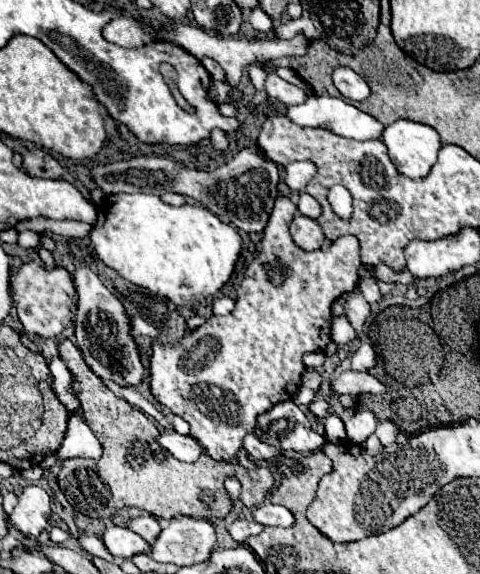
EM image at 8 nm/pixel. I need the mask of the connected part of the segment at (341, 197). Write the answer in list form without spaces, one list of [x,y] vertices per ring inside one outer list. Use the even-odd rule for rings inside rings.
[[[333,186],[329,190],[329,204],[331,208],[335,210],[337,216],[349,220],[353,208],[351,208],[351,196],[349,196],[349,190],[345,186]]]

